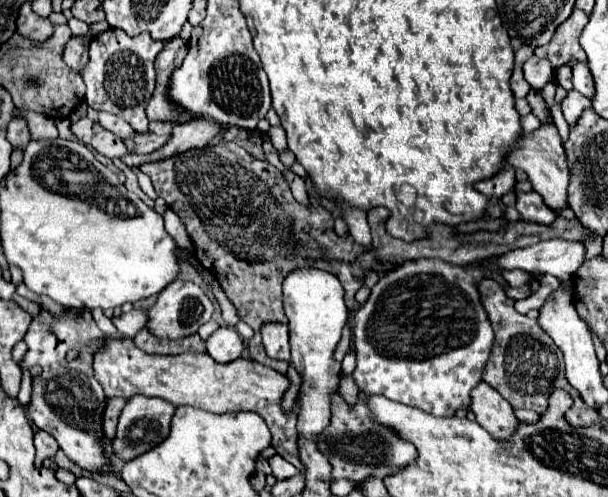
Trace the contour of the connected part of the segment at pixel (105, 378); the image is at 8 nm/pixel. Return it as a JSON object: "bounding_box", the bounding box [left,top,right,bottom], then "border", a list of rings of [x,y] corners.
{"bounding_box":[93,338,301,470],"border":[[[107,338],[105,348],[97,352],[93,360],[95,378],[103,386],[107,398],[121,396],[149,396],[163,398],[173,406],[195,406],[215,414],[221,412],[257,412],[271,430],[271,446],[281,458],[301,470],[297,454],[297,402],[287,414],[281,406],[283,394],[289,388],[289,378],[273,368],[261,366],[251,358],[237,358],[235,362],[219,364],[209,354],[177,354],[177,356],[151,356],[139,350],[131,338],[115,340]]]}

